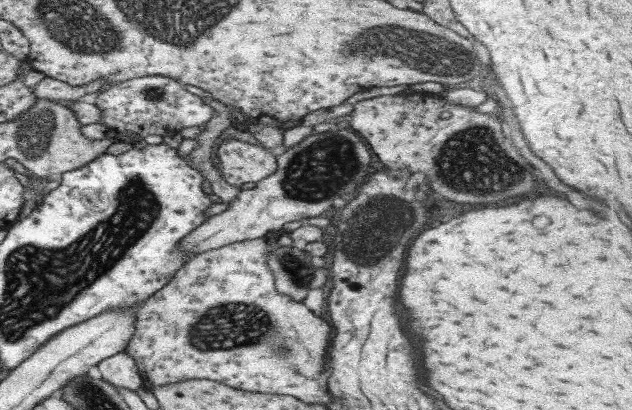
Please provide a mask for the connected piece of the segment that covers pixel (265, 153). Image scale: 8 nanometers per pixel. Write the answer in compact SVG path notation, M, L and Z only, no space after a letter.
M227 138L217 147L218 170L225 183L238 187L246 182L258 182L276 170L276 157L268 147L252 145Z

